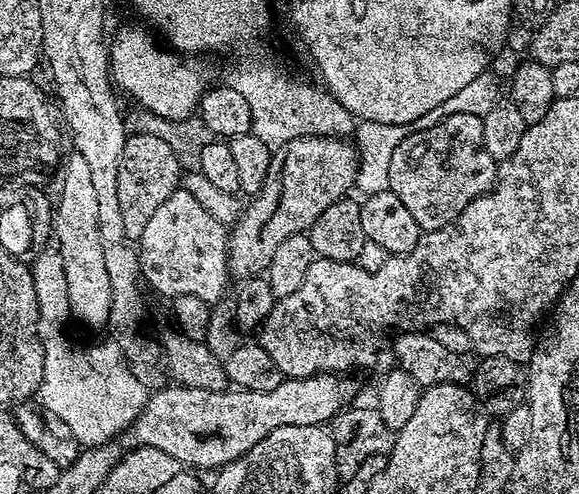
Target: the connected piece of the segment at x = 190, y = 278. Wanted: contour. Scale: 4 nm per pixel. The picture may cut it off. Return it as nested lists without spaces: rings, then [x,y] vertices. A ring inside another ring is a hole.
[[[181,189],[172,193],[160,209],[156,209],[155,215],[148,221],[148,226],[144,233],[136,241],[138,252],[138,266],[145,286],[154,291],[159,291],[165,297],[176,295],[191,295],[200,297],[200,301],[211,305],[217,305],[226,295],[226,282],[232,279],[228,270],[228,260],[226,257],[226,245],[228,242],[227,228],[208,209],[203,209],[196,202],[196,197],[192,193]]]

